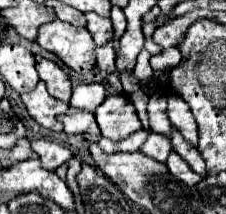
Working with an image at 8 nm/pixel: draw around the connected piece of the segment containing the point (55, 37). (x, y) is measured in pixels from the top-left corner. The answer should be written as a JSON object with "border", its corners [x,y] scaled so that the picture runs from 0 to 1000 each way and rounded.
{"border":[[[239,93],[177,121],[159,196],[212,243],[248,252],[345,346],[398,336],[425,299],[425,206],[381,131],[336,131],[274,93]]]}

